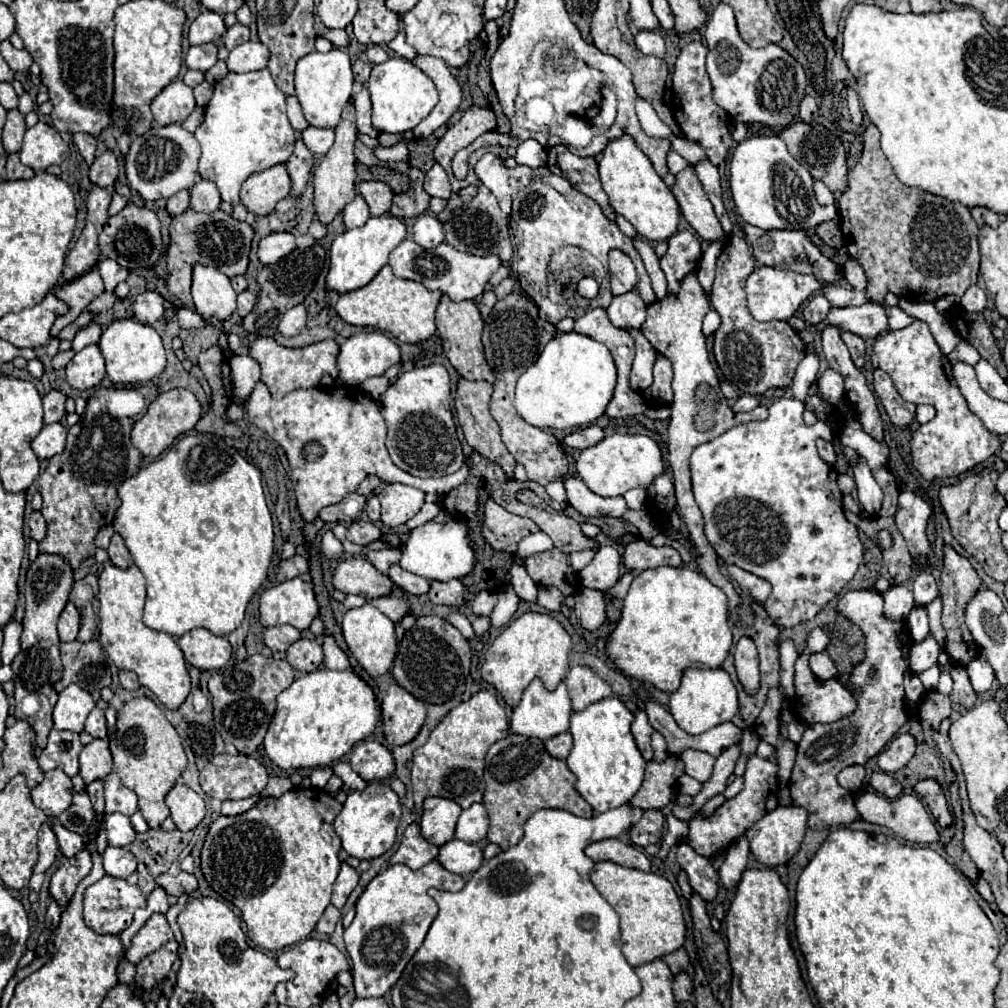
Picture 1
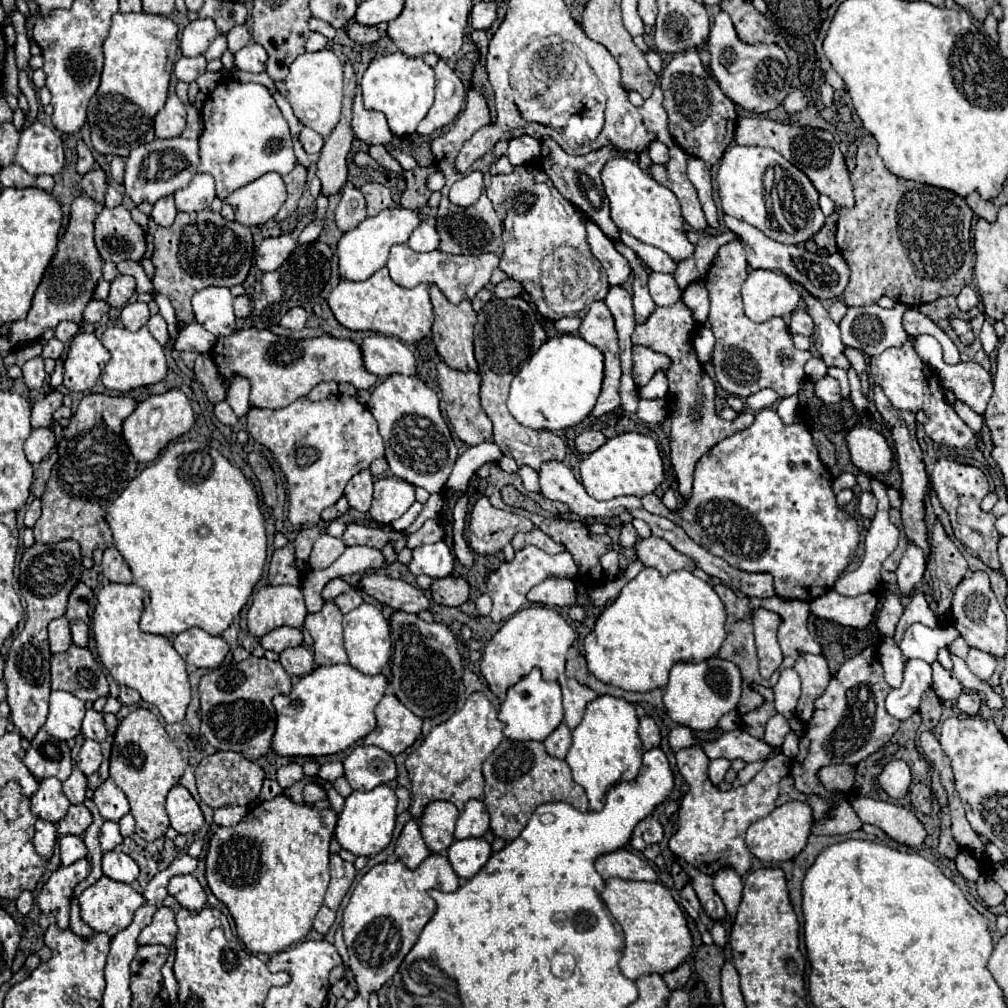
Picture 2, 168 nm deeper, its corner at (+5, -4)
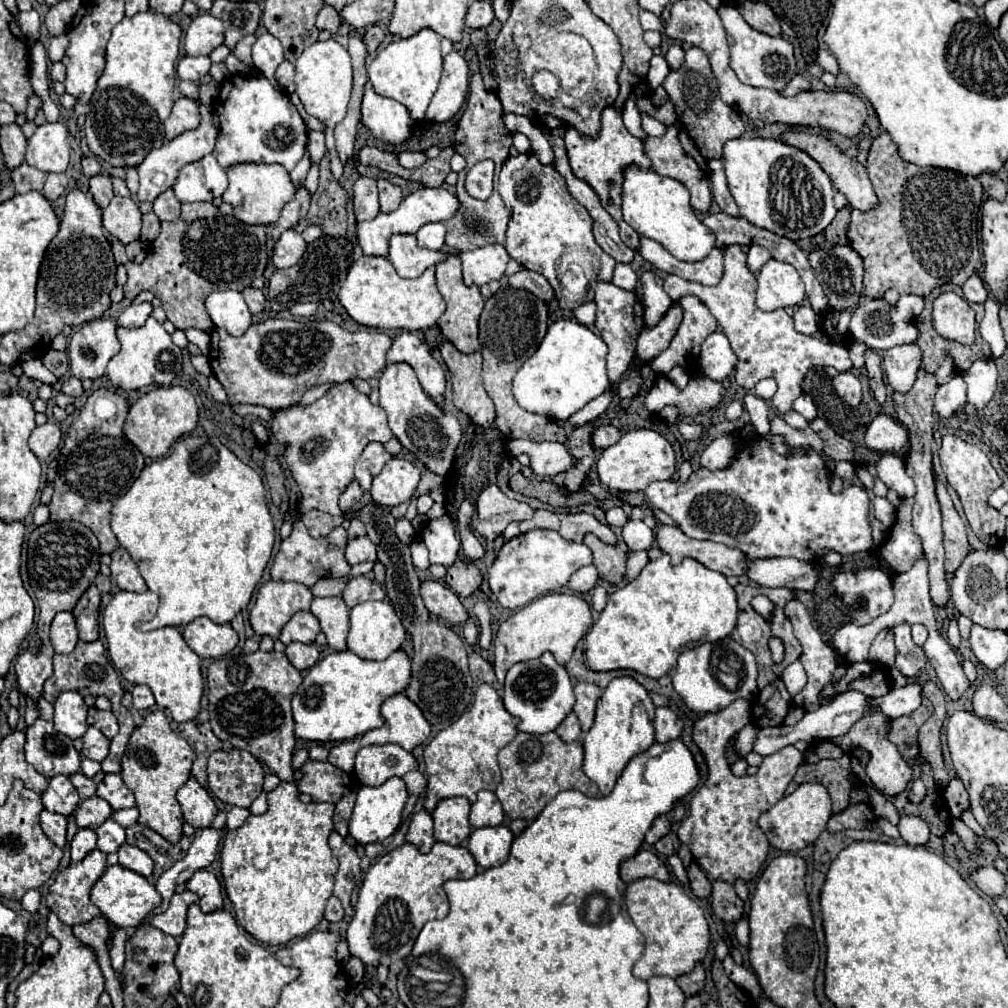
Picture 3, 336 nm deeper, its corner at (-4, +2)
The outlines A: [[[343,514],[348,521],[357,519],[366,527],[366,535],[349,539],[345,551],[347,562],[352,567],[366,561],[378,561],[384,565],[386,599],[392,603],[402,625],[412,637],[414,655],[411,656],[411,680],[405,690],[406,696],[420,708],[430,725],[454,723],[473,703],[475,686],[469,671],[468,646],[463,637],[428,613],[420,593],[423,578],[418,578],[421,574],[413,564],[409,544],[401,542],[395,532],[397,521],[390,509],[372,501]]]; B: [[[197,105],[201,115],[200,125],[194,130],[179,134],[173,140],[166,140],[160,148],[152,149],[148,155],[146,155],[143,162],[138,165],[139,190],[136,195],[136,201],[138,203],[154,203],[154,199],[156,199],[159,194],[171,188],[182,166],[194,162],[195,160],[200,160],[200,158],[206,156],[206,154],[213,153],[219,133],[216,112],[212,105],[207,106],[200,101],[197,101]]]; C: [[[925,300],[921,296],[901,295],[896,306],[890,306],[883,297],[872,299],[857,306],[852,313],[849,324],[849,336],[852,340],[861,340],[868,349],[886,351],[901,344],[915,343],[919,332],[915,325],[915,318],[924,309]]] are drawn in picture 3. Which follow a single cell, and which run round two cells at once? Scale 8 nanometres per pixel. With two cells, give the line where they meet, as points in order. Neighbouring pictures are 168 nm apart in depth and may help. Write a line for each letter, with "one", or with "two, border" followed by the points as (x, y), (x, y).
A: two, border (367, 534), (367, 537), (375, 545), (377, 560)
B: one
C: one

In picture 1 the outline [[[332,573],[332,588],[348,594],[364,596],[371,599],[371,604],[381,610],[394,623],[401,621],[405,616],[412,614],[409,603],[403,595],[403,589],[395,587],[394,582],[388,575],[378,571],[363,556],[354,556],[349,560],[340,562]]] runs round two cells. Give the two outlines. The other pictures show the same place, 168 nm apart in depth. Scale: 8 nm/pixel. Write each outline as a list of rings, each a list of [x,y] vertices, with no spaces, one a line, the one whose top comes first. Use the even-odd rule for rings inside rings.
[[[354,556],[340,562],[332,573],[332,588],[368,599],[389,596],[395,585],[388,575],[378,571],[363,556]]]
[[[395,587],[393,594],[371,599],[371,604],[381,610],[394,623],[401,621],[405,616],[412,614],[409,603],[403,595],[403,589]]]

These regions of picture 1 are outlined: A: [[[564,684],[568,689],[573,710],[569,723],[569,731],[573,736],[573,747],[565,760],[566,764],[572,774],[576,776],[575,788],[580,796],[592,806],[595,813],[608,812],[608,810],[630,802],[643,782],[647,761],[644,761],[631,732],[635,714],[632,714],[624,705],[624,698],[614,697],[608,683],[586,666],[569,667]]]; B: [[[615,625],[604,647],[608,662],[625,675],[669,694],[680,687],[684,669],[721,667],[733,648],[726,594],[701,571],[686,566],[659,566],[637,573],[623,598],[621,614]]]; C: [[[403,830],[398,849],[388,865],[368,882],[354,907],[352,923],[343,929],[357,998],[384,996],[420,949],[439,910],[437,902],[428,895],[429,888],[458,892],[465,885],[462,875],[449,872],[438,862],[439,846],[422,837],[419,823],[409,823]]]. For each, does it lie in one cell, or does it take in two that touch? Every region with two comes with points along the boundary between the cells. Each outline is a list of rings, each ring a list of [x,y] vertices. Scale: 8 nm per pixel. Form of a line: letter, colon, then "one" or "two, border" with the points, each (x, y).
A: two, border (613, 695), (602, 697), (588, 704), (583, 709), (573, 712)
B: one
C: two, border (436, 859), (428, 861), (417, 869), (412, 869), (405, 863), (388, 864)

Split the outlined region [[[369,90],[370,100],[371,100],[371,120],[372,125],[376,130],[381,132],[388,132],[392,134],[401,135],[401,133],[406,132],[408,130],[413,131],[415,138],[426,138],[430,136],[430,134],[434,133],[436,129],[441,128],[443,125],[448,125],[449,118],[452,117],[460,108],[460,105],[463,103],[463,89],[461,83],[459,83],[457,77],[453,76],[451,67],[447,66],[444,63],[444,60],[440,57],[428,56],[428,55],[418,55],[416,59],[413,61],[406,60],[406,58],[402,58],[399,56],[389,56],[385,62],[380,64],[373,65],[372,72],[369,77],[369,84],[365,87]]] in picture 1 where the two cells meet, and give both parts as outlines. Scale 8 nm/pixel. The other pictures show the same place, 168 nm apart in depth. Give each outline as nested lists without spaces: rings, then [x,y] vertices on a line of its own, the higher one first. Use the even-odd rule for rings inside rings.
[[[418,55],[413,60],[413,64],[419,66],[423,72],[434,82],[439,93],[439,102],[436,103],[434,109],[426,118],[423,118],[418,125],[413,128],[415,138],[426,138],[430,134],[434,133],[436,129],[441,128],[443,125],[448,125],[449,118],[452,117],[460,108],[463,103],[463,89],[461,83],[459,83],[457,77],[453,76],[451,67],[444,63],[444,60],[440,57]]]
[[[389,56],[385,62],[373,65],[369,84],[365,88],[370,94],[372,125],[379,133],[401,135],[408,130],[413,131],[439,102],[436,85],[428,75],[413,61],[399,56]]]

